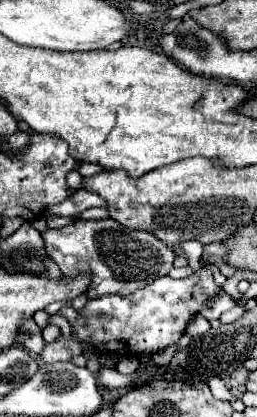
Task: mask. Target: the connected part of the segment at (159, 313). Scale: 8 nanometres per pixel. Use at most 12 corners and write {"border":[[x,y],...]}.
{"border":[[208,268],[160,276],[128,296],[60,312],[76,338],[46,344],[44,362],[102,352],[154,354],[180,340],[208,304]]}

